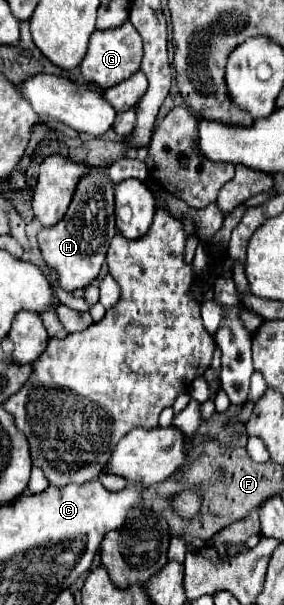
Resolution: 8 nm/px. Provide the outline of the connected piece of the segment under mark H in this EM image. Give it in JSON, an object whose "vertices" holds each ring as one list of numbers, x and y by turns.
{"vertices":[[91,170,79,182,73,202,67,214,63,216,63,220,51,228,43,228,37,234,37,240,39,240,39,250,43,254,43,262,53,272,57,272,59,286,65,292,73,292,77,288,89,286,99,276,111,238,115,234,117,230,115,230,113,182,109,180,107,170]]}

